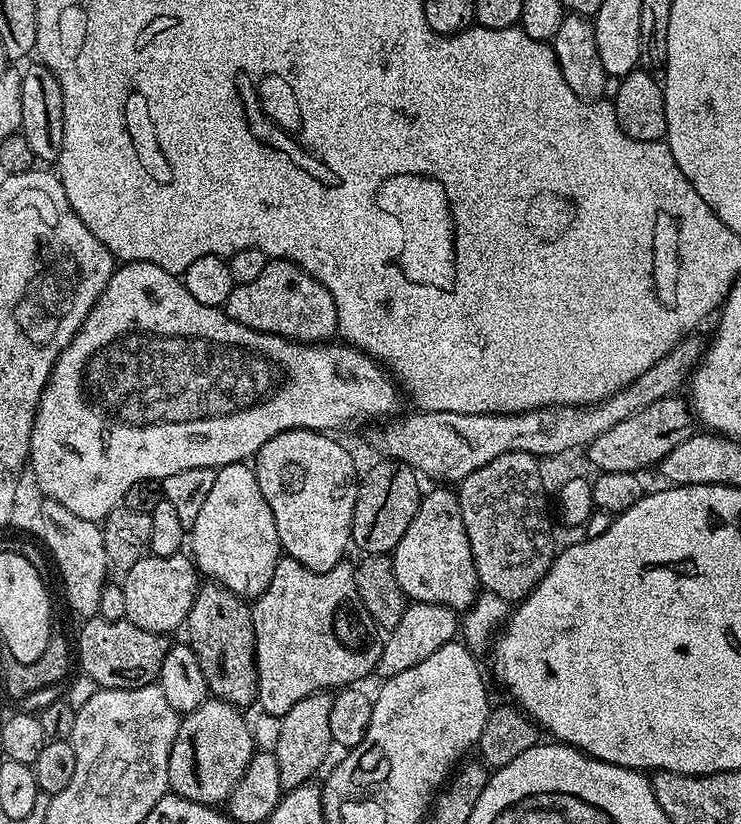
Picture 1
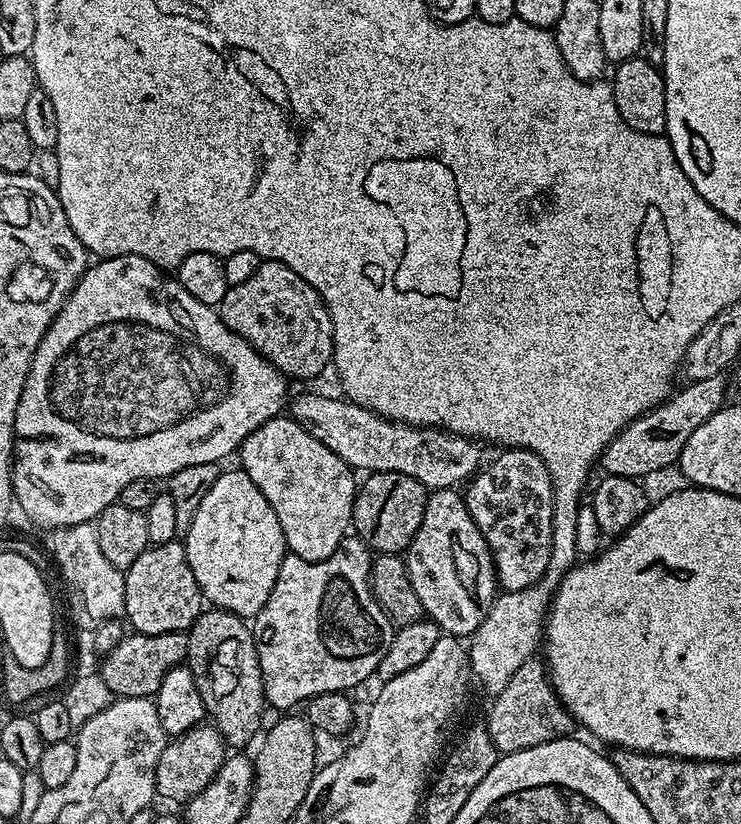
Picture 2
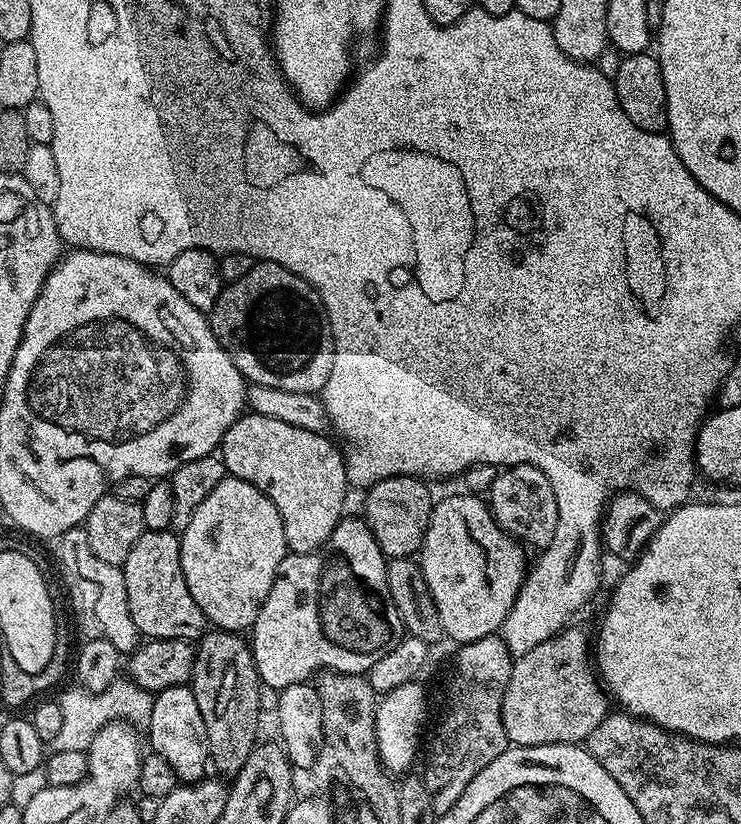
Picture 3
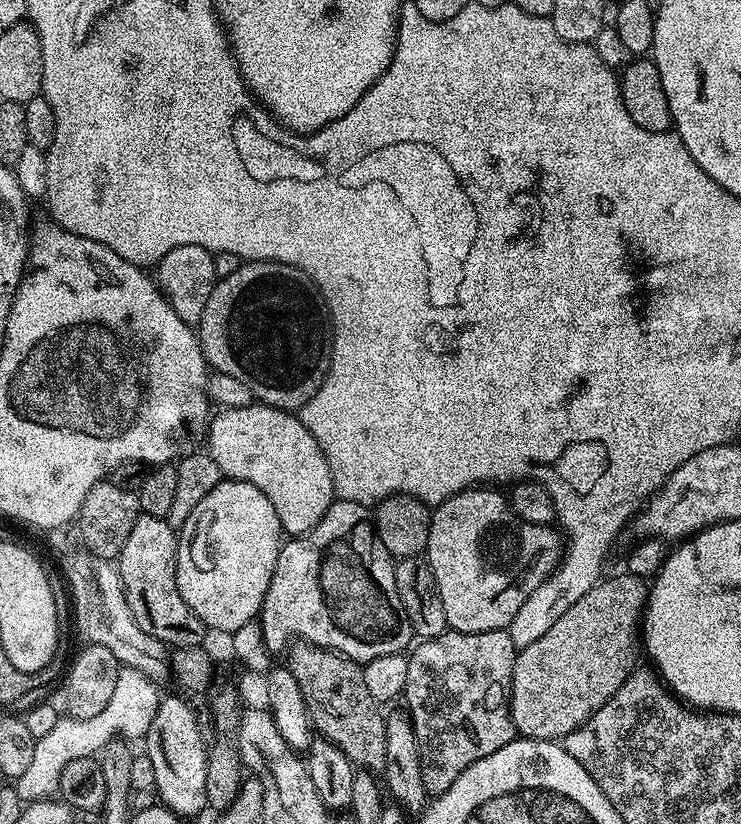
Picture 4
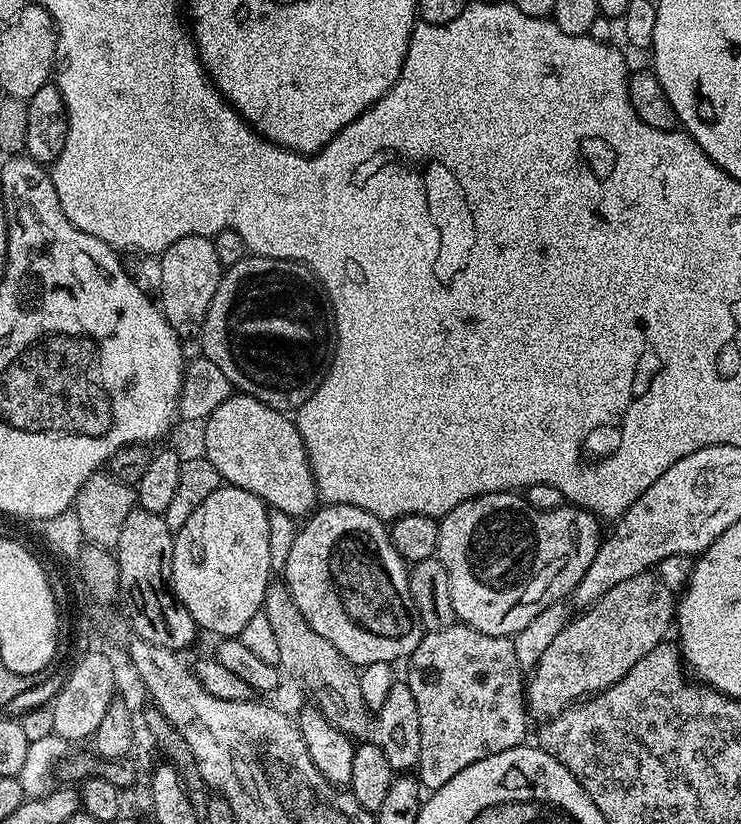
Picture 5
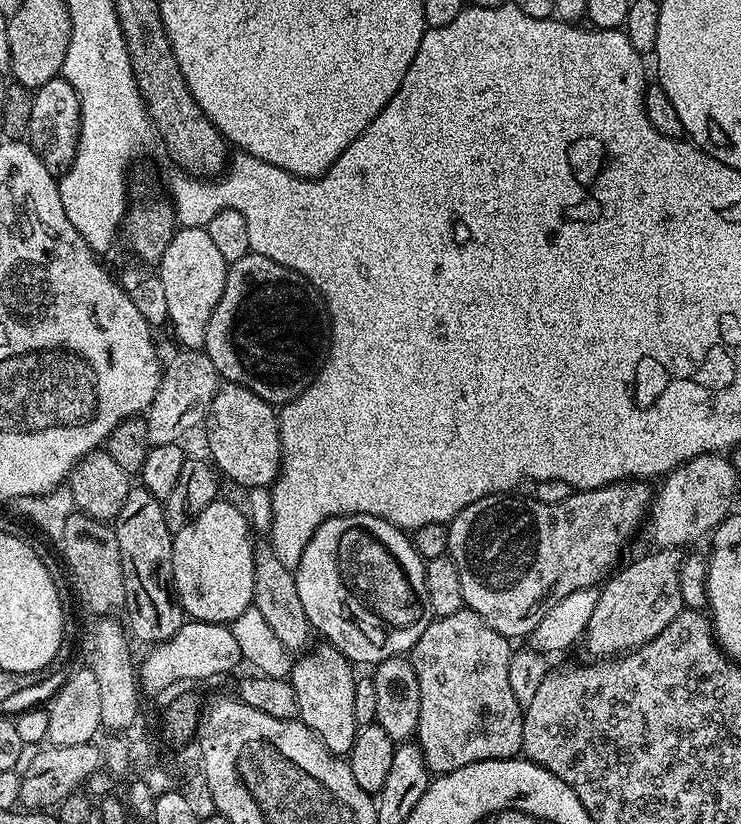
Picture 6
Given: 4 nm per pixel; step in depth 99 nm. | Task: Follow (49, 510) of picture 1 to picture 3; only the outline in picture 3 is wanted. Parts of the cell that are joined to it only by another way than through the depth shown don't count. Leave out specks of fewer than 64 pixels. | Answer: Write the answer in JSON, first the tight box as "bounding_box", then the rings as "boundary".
{"bounding_box":[54,526,142,654],"boundary":[[[81,526],[66,530],[58,537],[55,544],[54,556],[62,560],[63,575],[66,579],[68,578],[68,584],[72,587],[72,596],[76,599],[77,606],[80,608],[92,608],[93,620],[88,620],[84,624],[85,630],[88,631],[87,635],[97,640],[111,642],[114,645],[114,650],[118,650],[122,654],[132,653],[141,643],[142,637],[138,626],[134,626],[134,618],[130,618],[130,602],[126,598],[126,582],[124,581],[123,571],[120,568],[115,568],[106,562],[102,562],[102,558],[94,555],[94,550],[90,550],[87,527]]]}

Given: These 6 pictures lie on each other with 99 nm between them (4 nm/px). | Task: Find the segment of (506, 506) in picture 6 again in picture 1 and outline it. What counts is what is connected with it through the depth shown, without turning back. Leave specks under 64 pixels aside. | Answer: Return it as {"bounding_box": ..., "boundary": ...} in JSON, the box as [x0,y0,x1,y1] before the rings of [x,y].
{"bounding_box":[391,486,480,610],"boundary":[[[436,486],[433,492],[425,491],[420,497],[418,514],[414,514],[414,522],[402,534],[402,542],[391,552],[394,578],[398,578],[398,586],[404,591],[409,601],[417,604],[444,604],[453,610],[467,610],[476,600],[480,580],[476,576],[474,558],[470,550],[470,538],[466,538],[466,526],[462,522],[460,502],[451,487]]]}

